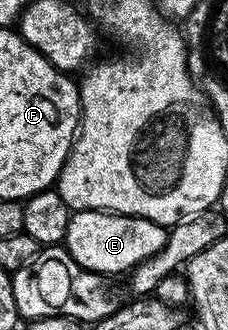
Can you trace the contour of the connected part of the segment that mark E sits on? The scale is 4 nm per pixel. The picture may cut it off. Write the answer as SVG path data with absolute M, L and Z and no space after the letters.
M74 211L69 217L63 246L83 269L117 277L120 271L132 272L144 259L159 253L168 236L166 228L143 217L114 215L111 211Z

